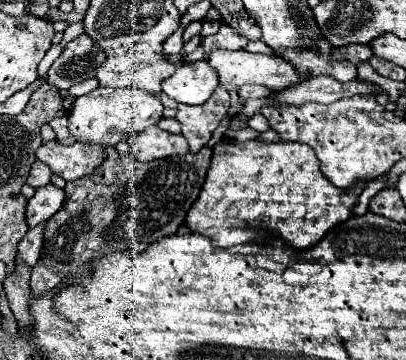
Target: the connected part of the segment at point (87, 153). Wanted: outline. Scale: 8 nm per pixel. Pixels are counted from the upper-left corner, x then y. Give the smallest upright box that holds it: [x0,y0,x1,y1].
[35,140,103,182]

